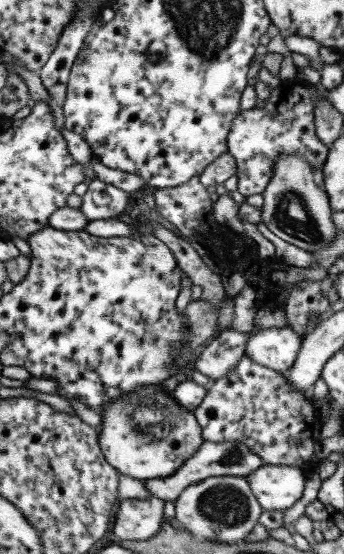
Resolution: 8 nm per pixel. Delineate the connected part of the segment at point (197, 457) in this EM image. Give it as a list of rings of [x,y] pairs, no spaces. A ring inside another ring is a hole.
[[[202,441],[194,455],[187,458],[181,464],[181,467],[178,467],[167,478],[148,479],[147,481],[142,480],[142,482],[151,492],[151,497],[157,497],[164,502],[174,502],[181,494],[181,491],[183,491],[183,488],[193,483],[215,476],[239,476],[243,478],[245,475],[257,470],[257,467],[261,467],[261,465],[263,465],[263,462],[261,462],[259,455],[253,454],[243,443],[211,443]]]

